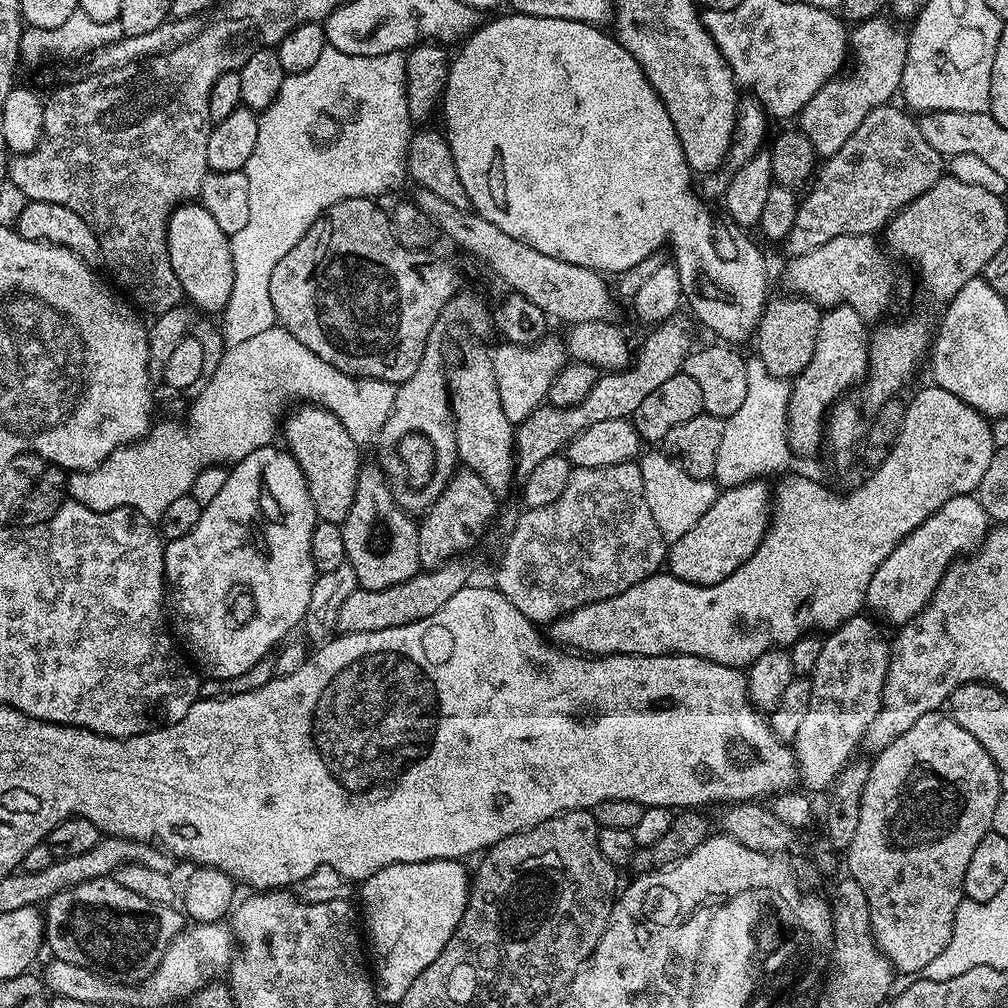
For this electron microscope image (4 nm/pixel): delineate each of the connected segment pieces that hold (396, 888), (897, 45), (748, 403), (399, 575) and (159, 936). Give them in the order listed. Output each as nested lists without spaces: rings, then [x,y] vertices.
[[[431,860],[430,862],[406,862],[386,866],[359,885],[362,909],[362,928],[370,949],[370,964],[374,969],[375,990],[379,1003],[398,1006],[406,998],[406,990],[414,986],[414,978],[442,954],[442,946],[450,942],[458,922],[468,905],[470,872],[459,860]]]
[[[884,14],[859,21],[850,32],[850,60],[851,63],[856,63],[852,72],[845,71],[827,80],[818,90],[818,94],[814,94],[814,98],[810,98],[810,102],[806,102],[806,106],[800,111],[798,127],[806,134],[806,138],[810,138],[810,146],[814,146],[817,157],[827,158],[838,154],[846,138],[850,138],[850,134],[854,134],[854,130],[858,130],[858,126],[866,122],[866,114],[870,114],[875,108],[887,105],[891,101],[888,99],[900,92],[902,70],[906,66],[908,53],[908,32],[905,29],[895,28],[891,22],[893,23]]]
[[[760,357],[747,359],[746,397],[741,407],[725,419],[715,463],[715,483],[725,488],[744,485],[782,469],[792,459],[788,444],[788,404],[791,385],[770,374]]]
[[[365,463],[361,467],[354,502],[342,525],[342,542],[346,542],[346,563],[354,570],[361,588],[386,590],[421,571],[417,521],[394,502],[394,494],[379,463]]]
[[[112,876],[94,878],[90,882],[82,882],[80,886],[70,886],[70,890],[54,894],[54,898],[46,901],[42,915],[46,948],[52,951],[51,955],[55,959],[74,962],[74,966],[83,968],[90,966],[93,972],[121,982],[145,980],[160,965],[160,959],[164,957],[164,952],[174,937],[186,927],[186,917],[179,907],[146,902],[146,898],[126,890],[126,886],[118,886]]]

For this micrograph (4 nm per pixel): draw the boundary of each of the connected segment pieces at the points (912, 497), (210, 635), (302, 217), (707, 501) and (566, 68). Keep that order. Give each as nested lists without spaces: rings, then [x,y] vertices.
[[[935,386],[927,387],[922,389],[912,401],[910,399],[907,401],[902,430],[898,434],[898,442],[894,450],[890,450],[890,458],[886,458],[882,466],[875,468],[871,473],[872,477],[862,481],[853,492],[848,492],[845,496],[840,492],[831,492],[826,485],[819,484],[808,476],[788,476],[777,488],[774,488],[774,495],[770,500],[768,529],[760,537],[760,545],[756,547],[754,554],[750,554],[750,558],[742,562],[742,566],[738,566],[738,570],[734,570],[730,578],[717,584],[687,584],[671,574],[657,574],[630,586],[630,590],[622,590],[622,594],[614,594],[614,598],[606,598],[602,602],[590,602],[578,610],[567,612],[565,616],[559,616],[551,621],[547,629],[549,632],[546,632],[547,639],[565,650],[575,650],[577,653],[589,656],[697,656],[713,660],[727,668],[744,670],[755,660],[762,658],[762,654],[766,654],[771,648],[783,649],[806,635],[815,632],[827,634],[840,624],[845,624],[850,617],[857,615],[865,607],[870,580],[891,551],[911,531],[922,526],[926,518],[930,518],[944,503],[949,502],[950,498],[954,498],[955,495],[975,493],[982,482],[982,474],[986,474],[986,466],[990,466],[990,458],[997,450],[998,441],[992,437],[992,428],[988,425],[991,424],[989,417],[983,416],[978,410],[962,402],[962,398],[950,394],[950,390],[942,390]]]
[[[276,446],[259,448],[254,450],[254,454],[246,454],[246,458],[236,461],[227,469],[227,473],[228,477],[222,485],[222,490],[211,499],[209,505],[201,507],[198,526],[194,526],[194,530],[190,530],[190,534],[182,534],[182,538],[167,541],[164,545],[164,579],[170,585],[171,591],[172,588],[176,591],[173,596],[172,593],[170,596],[171,631],[185,653],[193,652],[196,655],[195,667],[205,677],[214,680],[233,680],[246,674],[246,670],[253,668],[263,656],[269,655],[277,645],[287,641],[291,637],[288,635],[295,628],[297,631],[301,627],[306,614],[306,606],[310,606],[310,590],[318,575],[310,558],[310,534],[314,534],[314,526],[317,521],[316,511],[314,502],[310,498],[310,490],[306,486],[306,478],[292,453],[287,450],[279,452]]]
[[[326,46],[318,57],[318,62],[314,62],[310,70],[285,75],[282,90],[278,90],[278,98],[274,98],[274,102],[265,112],[259,113],[258,143],[254,146],[254,154],[250,154],[250,162],[242,169],[250,182],[250,219],[246,222],[244,229],[238,230],[238,234],[230,237],[234,258],[234,290],[230,290],[230,302],[226,302],[222,313],[224,321],[219,321],[218,324],[227,347],[233,348],[238,346],[238,342],[247,342],[250,338],[255,338],[257,334],[263,334],[265,330],[277,327],[274,302],[270,302],[270,274],[274,274],[274,266],[278,266],[278,262],[282,262],[282,258],[286,258],[286,254],[290,254],[290,250],[294,250],[294,246],[302,242],[302,234],[306,234],[306,230],[314,226],[314,222],[326,209],[346,198],[380,198],[383,192],[398,187],[400,179],[405,179],[408,142],[414,135],[413,121],[408,119],[407,85],[404,52],[391,52],[377,56],[351,56],[342,54],[342,50],[334,50]]]
[[[663,451],[647,452],[638,460],[642,470],[646,506],[650,506],[650,514],[654,514],[654,522],[658,522],[658,530],[662,530],[664,541],[671,542],[682,538],[682,534],[687,534],[696,525],[698,518],[702,518],[702,514],[714,506],[718,488],[712,480],[690,478],[690,474],[686,474],[686,470],[665,456]]]
[[[507,14],[497,20],[481,23],[471,36],[459,45],[460,53],[451,57],[448,66],[448,81],[442,97],[442,116],[444,112],[443,131],[452,157],[458,170],[458,178],[462,178],[462,186],[466,186],[468,203],[486,222],[494,222],[498,230],[510,234],[510,238],[518,238],[518,242],[526,242],[526,246],[534,246],[534,250],[542,250],[542,254],[550,254],[550,258],[558,258],[562,262],[570,262],[578,266],[586,266],[601,274],[619,274],[638,266],[646,258],[657,255],[660,247],[669,240],[676,244],[676,251],[671,259],[682,278],[685,297],[691,298],[692,308],[696,316],[719,338],[729,346],[740,346],[743,340],[753,339],[756,327],[760,325],[760,315],[764,312],[768,293],[768,264],[760,253],[760,248],[752,244],[747,231],[736,226],[729,226],[723,219],[716,220],[703,196],[694,187],[694,173],[688,167],[686,154],[682,154],[682,142],[678,142],[678,134],[674,130],[674,122],[670,122],[670,114],[666,114],[666,106],[662,98],[650,86],[642,66],[634,62],[634,58],[616,41],[615,35],[608,36],[597,25],[583,24],[577,20],[566,18],[538,18]]]

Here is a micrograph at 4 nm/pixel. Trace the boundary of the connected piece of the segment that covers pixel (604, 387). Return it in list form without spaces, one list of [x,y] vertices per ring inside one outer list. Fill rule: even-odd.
[[[679,315],[672,316],[669,320],[661,320],[659,324],[651,329],[652,332],[640,344],[640,349],[635,349],[634,359],[629,363],[627,368],[621,368],[618,372],[604,372],[599,377],[594,386],[594,390],[590,390],[590,394],[586,394],[586,398],[582,398],[582,402],[571,404],[569,408],[556,408],[550,403],[535,408],[530,414],[530,418],[526,418],[515,429],[516,437],[516,471],[517,477],[523,478],[530,474],[530,470],[534,470],[534,466],[538,466],[538,462],[542,462],[542,458],[550,458],[557,455],[561,450],[567,449],[568,443],[575,438],[582,430],[586,430],[586,426],[594,426],[594,422],[610,422],[611,420],[627,420],[635,417],[638,406],[642,406],[642,402],[657,387],[662,386],[662,382],[666,382],[669,378],[674,378],[674,374],[684,371],[684,363],[688,357],[688,353],[693,351],[692,336],[684,329],[684,324],[680,321]]]

